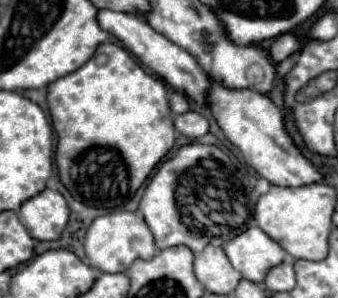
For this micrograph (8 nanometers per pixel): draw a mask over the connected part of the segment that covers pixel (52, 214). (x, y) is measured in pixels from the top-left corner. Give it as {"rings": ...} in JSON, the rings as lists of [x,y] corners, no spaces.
{"rings":[[[45,188],[39,196],[33,196],[31,200],[23,202],[17,216],[23,222],[23,226],[27,228],[31,238],[35,238],[35,240],[57,240],[61,236],[67,220],[69,220],[69,208],[67,208],[65,198],[59,192]]]}

